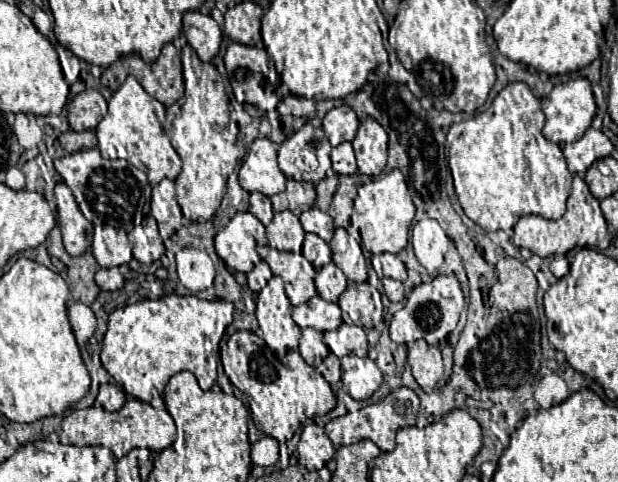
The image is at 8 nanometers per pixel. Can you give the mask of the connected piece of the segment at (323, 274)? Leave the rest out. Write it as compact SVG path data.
M328 263L318 271L316 291L322 299L330 303L338 303L338 297L340 293L344 293L344 289L346 289L346 277L340 267L336 267L334 263Z

